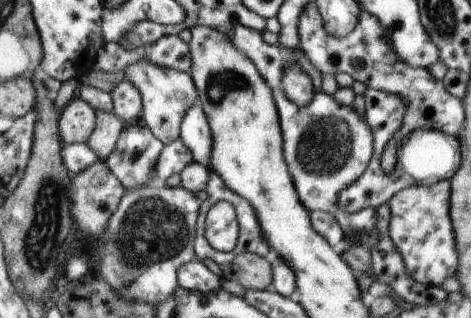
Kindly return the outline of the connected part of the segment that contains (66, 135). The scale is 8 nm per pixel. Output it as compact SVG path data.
M77 95L61 111L61 141L67 145L87 143L95 131L95 109Z

